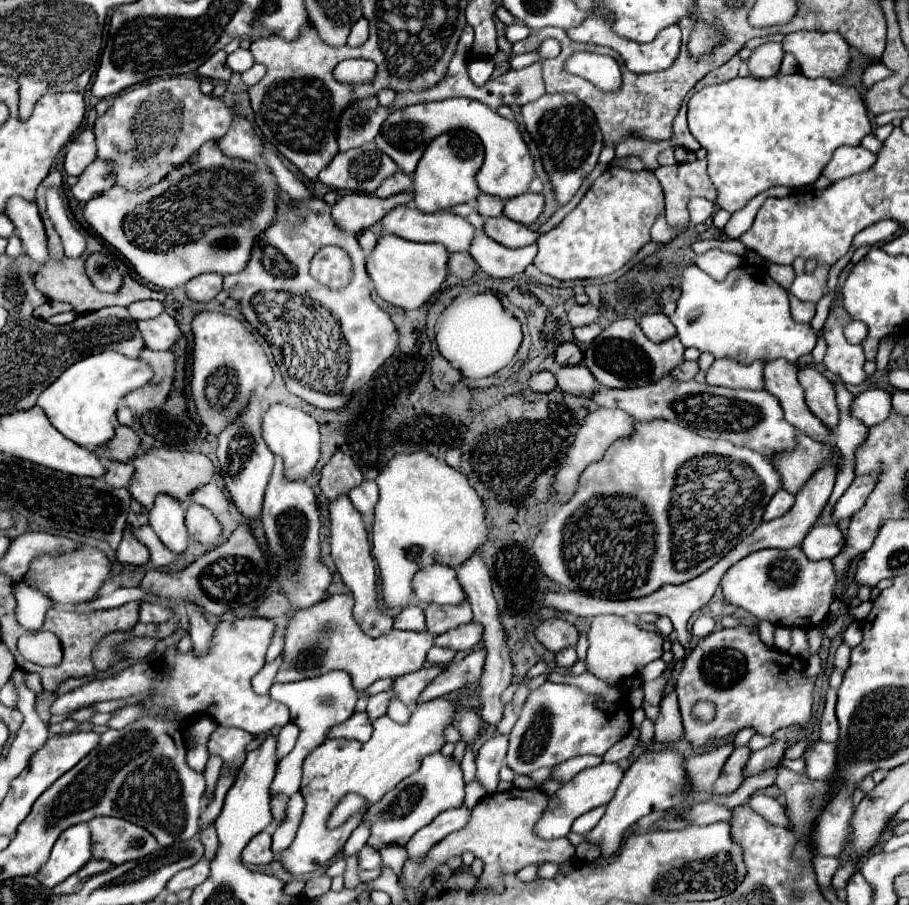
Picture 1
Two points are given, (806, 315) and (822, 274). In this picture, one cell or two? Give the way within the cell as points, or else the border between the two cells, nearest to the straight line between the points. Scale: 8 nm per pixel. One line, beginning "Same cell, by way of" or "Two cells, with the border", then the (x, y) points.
Two cells, with the border (790, 294), (796, 296), (799, 300), (805, 302), (812, 302), (815, 305)

